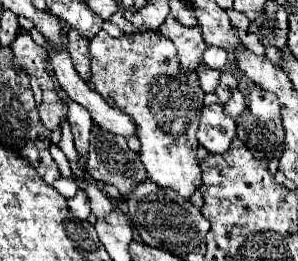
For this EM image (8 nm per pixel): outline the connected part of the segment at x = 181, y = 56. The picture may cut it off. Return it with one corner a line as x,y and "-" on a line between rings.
168,16
168,20
162,24
160,32
172,40
172,44
178,50
178,60
180,66
186,68
188,72
196,72
198,66
202,64
202,54
208,48
204,44
204,36
200,32
200,26
182,26
178,24
172,16

